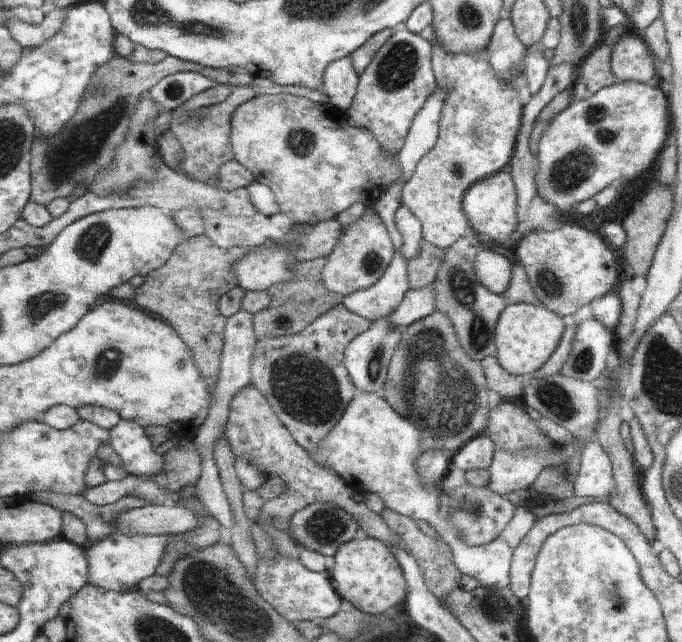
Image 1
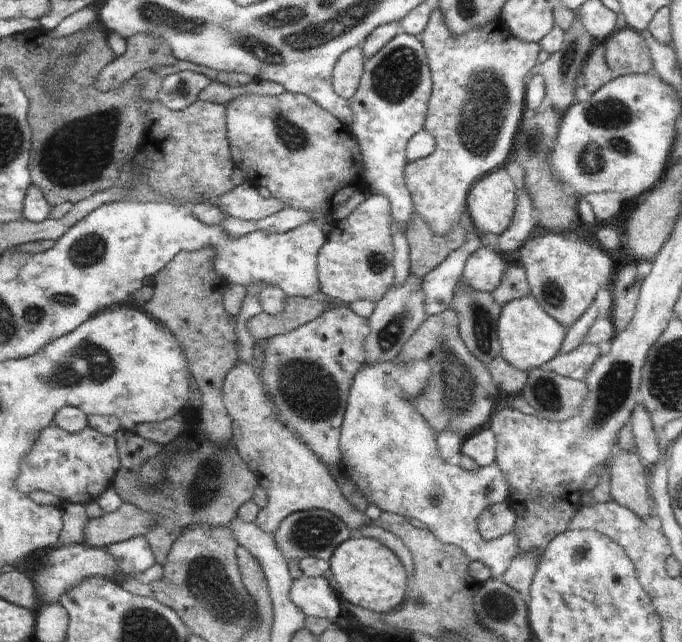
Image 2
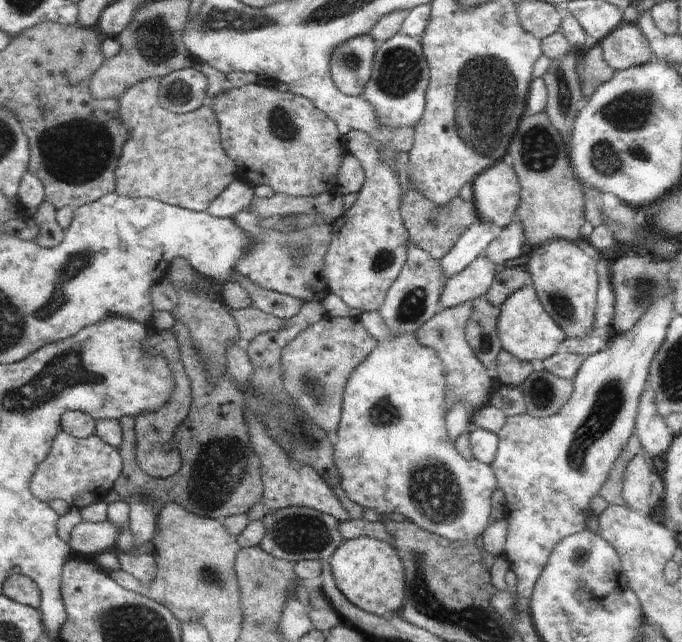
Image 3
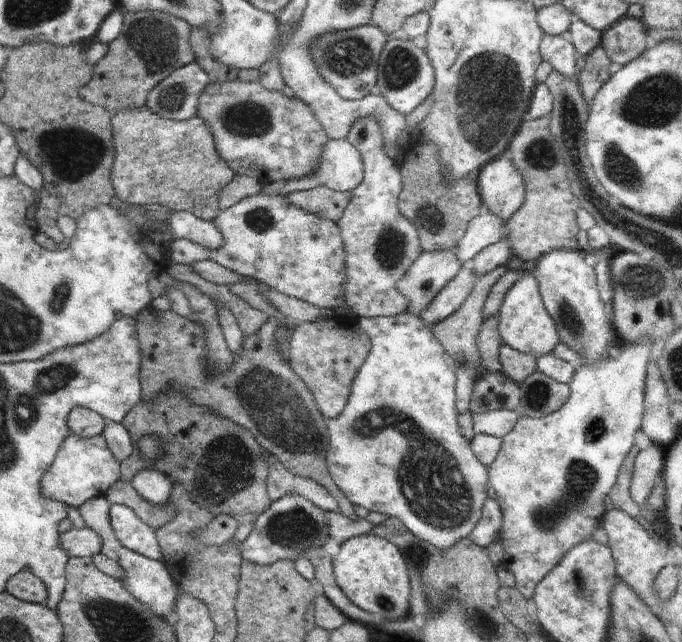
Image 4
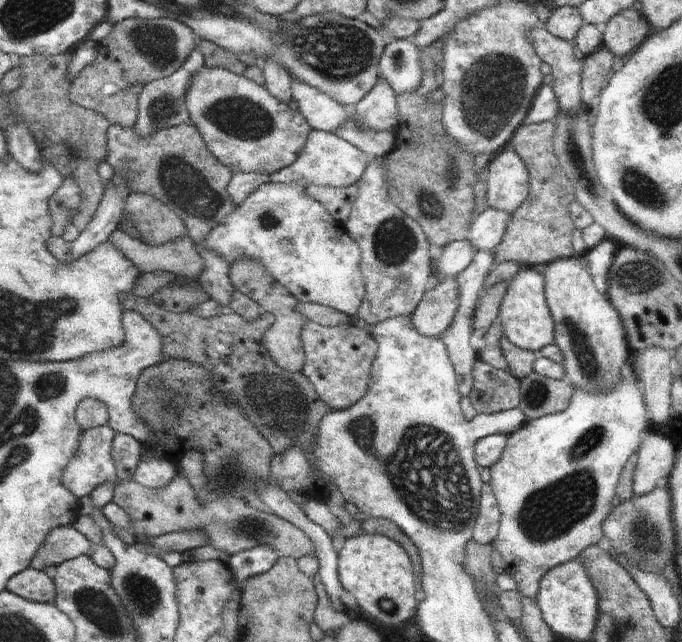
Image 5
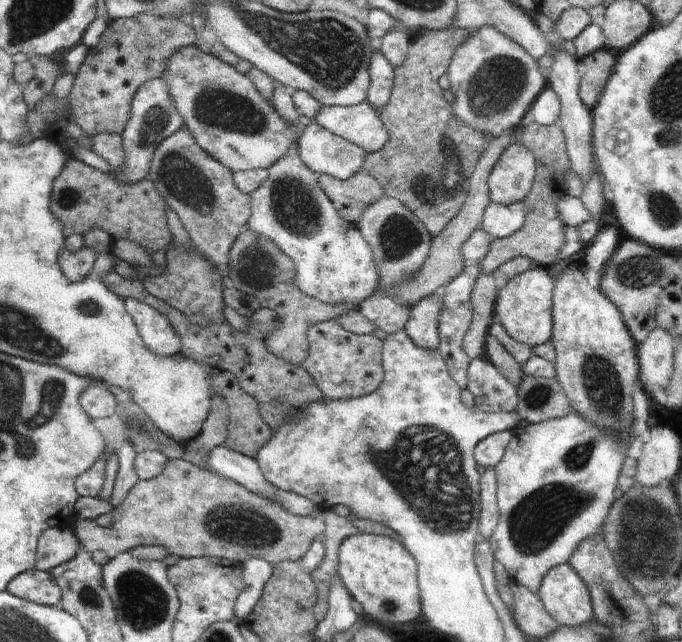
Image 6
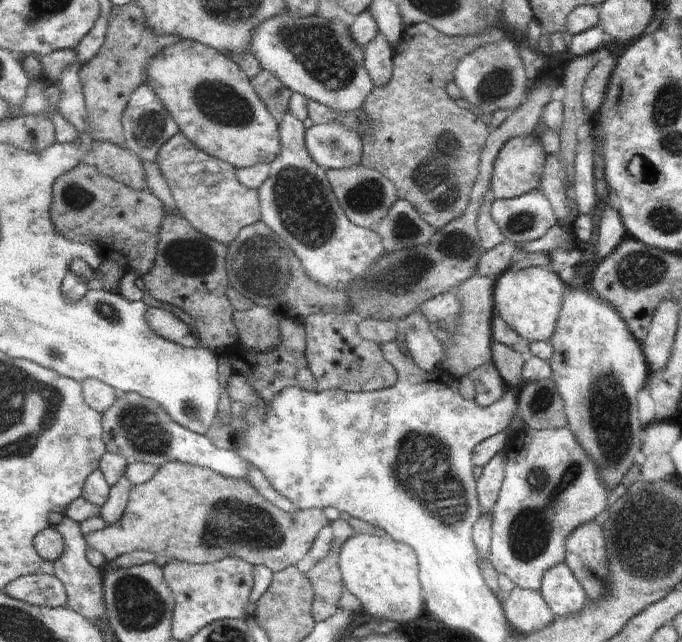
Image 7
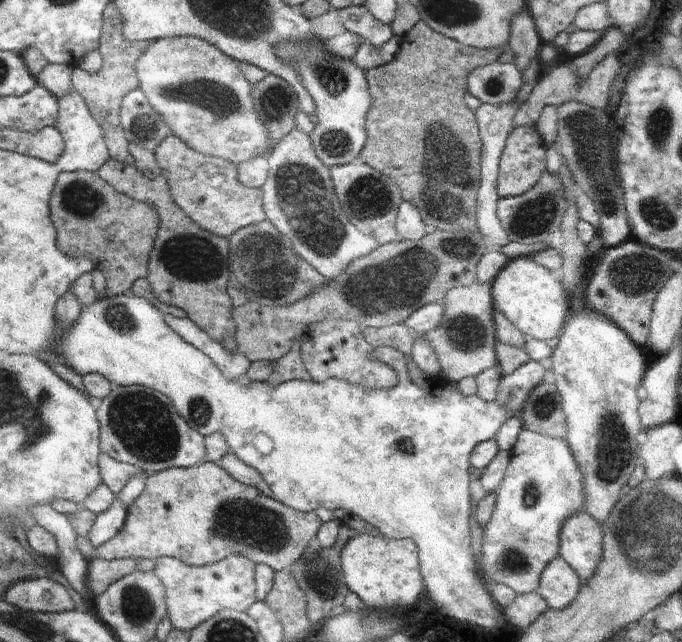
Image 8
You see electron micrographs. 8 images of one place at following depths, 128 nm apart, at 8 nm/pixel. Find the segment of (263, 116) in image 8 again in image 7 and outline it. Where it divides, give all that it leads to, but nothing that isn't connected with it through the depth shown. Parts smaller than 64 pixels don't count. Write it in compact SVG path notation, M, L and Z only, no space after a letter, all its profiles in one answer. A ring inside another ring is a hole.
M266 70L260 71L260 74L251 80L251 83L256 94L263 100L279 126L283 116L289 110L293 90L290 90L281 80Z

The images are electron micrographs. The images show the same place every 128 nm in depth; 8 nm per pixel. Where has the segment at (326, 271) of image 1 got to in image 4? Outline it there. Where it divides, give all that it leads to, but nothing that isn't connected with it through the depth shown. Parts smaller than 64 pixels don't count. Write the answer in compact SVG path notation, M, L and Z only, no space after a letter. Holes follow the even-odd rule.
M372 118L356 120L347 140L362 158L364 180L354 188L348 207L336 222L344 242L344 302L355 310L356 317L394 317L408 308L408 300L396 292L396 284L421 252L418 234L398 209L401 173L397 163L383 152L378 124Z

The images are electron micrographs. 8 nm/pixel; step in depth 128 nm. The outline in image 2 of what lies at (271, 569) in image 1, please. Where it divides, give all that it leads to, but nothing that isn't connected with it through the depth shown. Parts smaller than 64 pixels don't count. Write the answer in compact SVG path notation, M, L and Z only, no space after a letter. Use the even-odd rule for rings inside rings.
M301 573L292 580L288 596L306 617L327 619L330 614L339 613L341 607L334 588L323 577L310 578Z

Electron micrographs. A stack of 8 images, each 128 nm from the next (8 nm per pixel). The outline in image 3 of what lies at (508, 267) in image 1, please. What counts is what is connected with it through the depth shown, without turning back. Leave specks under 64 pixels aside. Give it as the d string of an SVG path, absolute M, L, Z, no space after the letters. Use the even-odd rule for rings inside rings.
M487 257L476 258L443 286L440 309L453 308L486 295L501 268Z

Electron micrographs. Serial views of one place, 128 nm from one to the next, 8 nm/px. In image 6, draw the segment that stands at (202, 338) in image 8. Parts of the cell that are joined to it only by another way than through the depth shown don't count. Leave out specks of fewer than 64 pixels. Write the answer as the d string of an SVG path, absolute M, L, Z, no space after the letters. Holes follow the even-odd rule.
M126 298L123 302L128 316L136 324L140 340L144 342L148 352L152 352L152 356L156 354L166 358L180 353L180 338L176 336L174 328L164 316L160 316L154 308L146 306L144 302L132 298Z

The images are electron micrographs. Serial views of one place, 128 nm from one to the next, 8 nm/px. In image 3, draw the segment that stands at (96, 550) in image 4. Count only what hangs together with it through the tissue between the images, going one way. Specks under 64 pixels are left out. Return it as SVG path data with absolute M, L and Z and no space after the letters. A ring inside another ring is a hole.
M110 520L98 523L80 522L74 528L68 546L80 556L95 556L105 551L114 550L120 527Z

